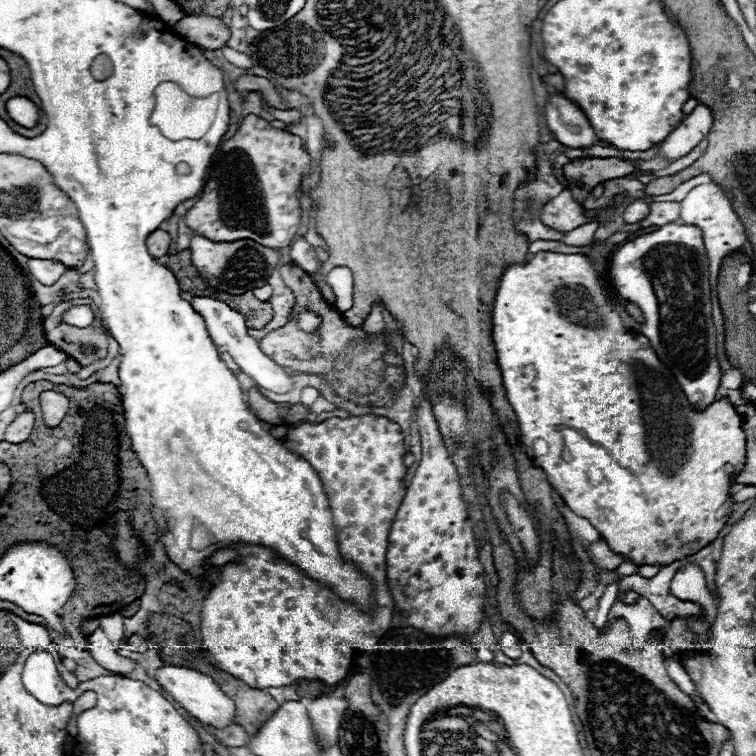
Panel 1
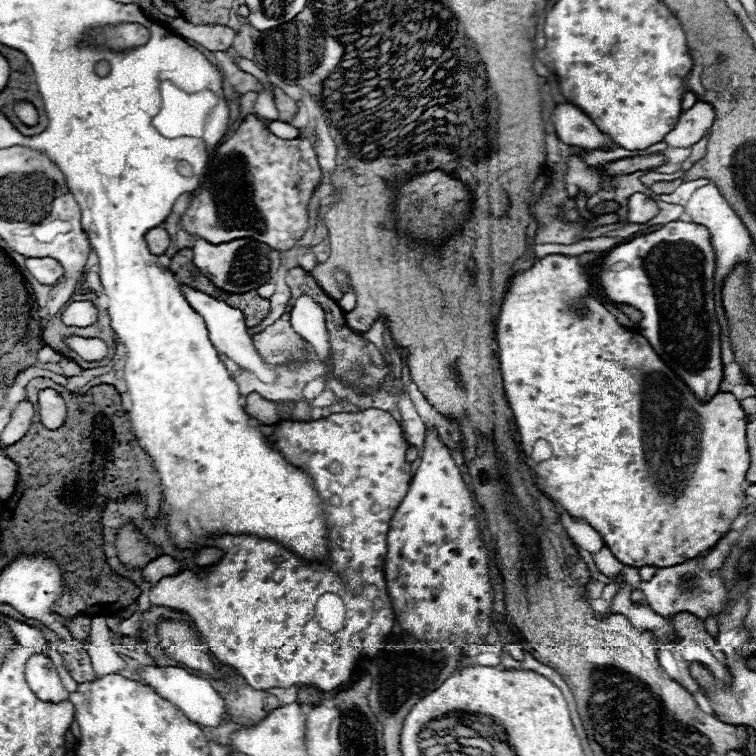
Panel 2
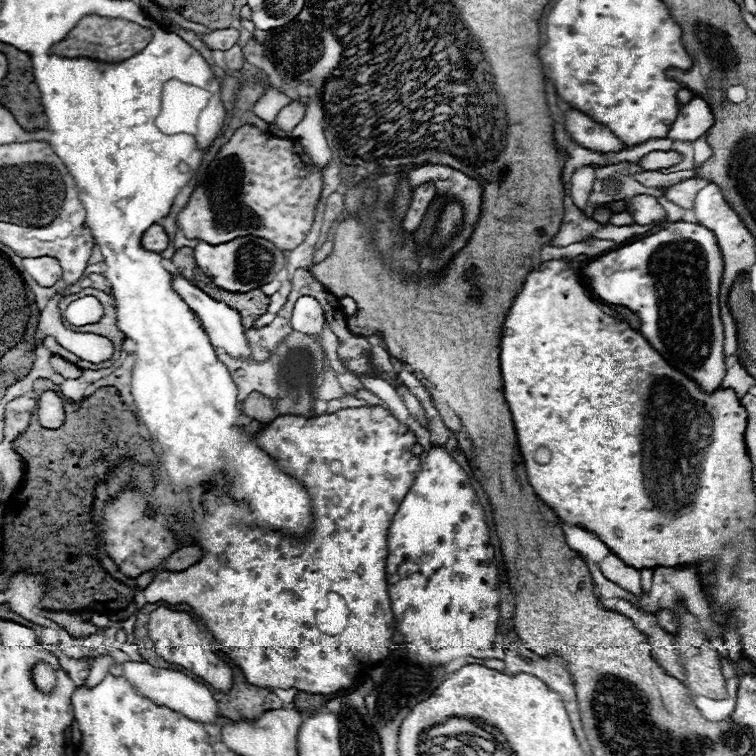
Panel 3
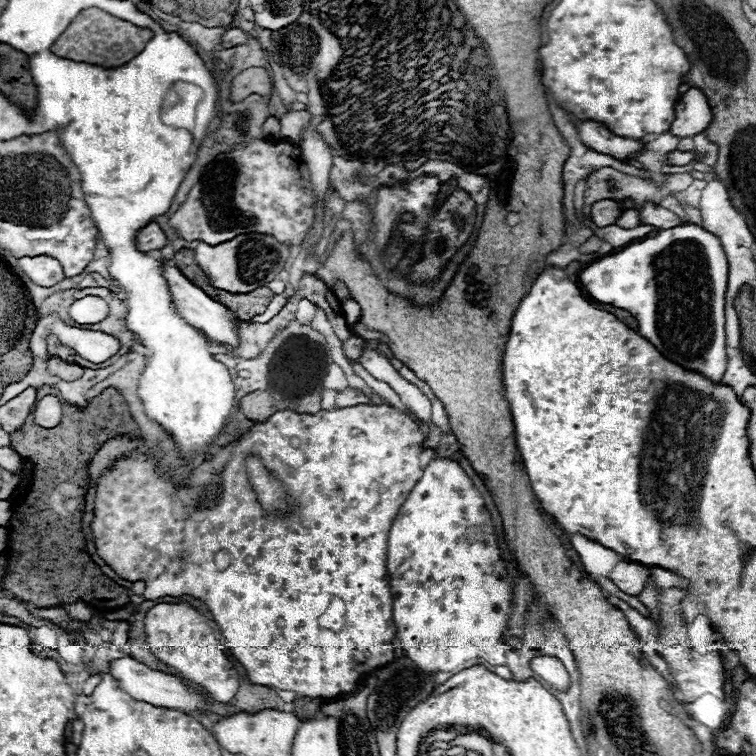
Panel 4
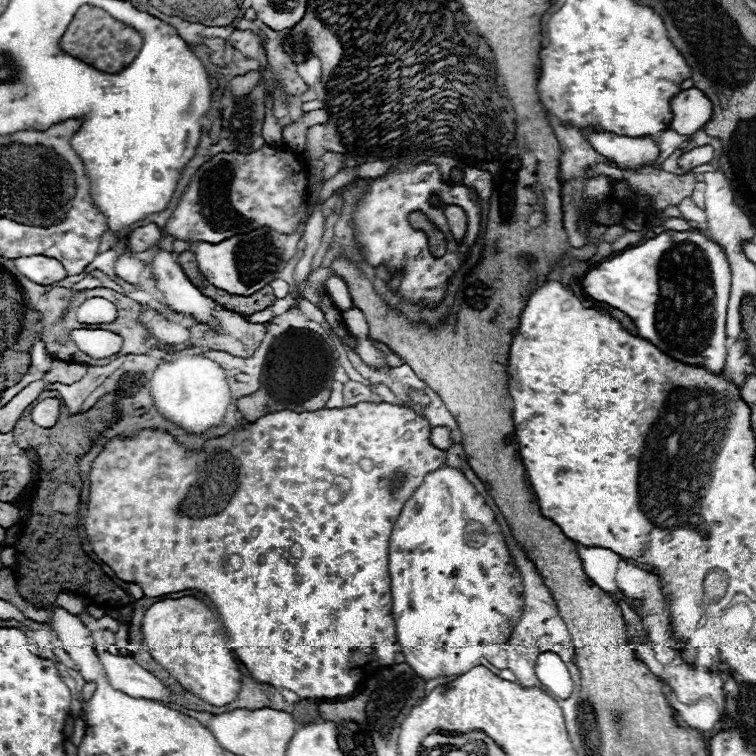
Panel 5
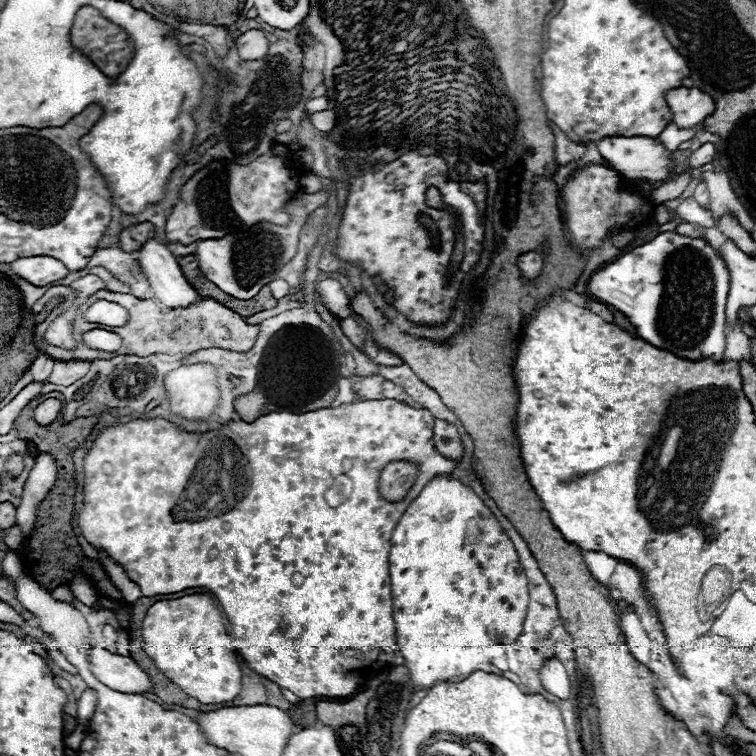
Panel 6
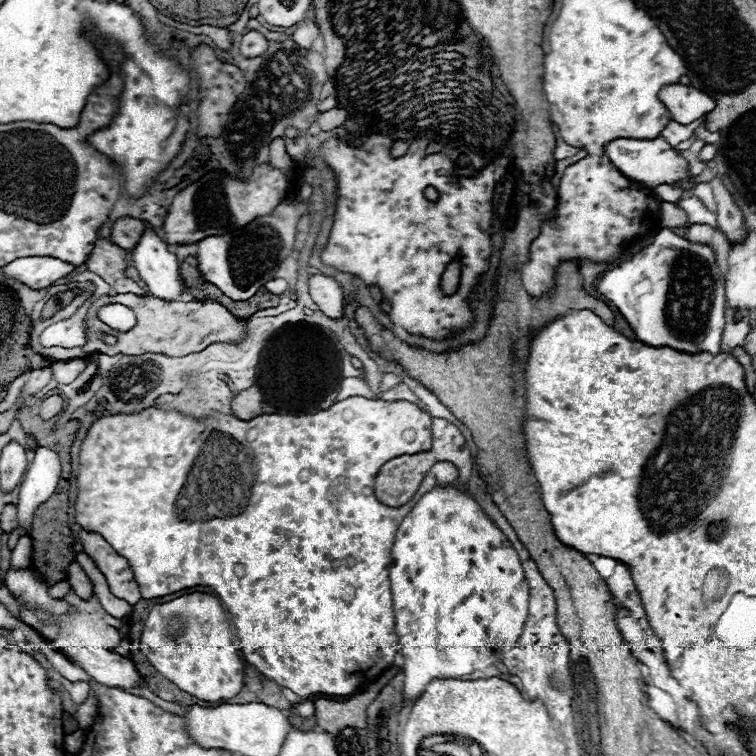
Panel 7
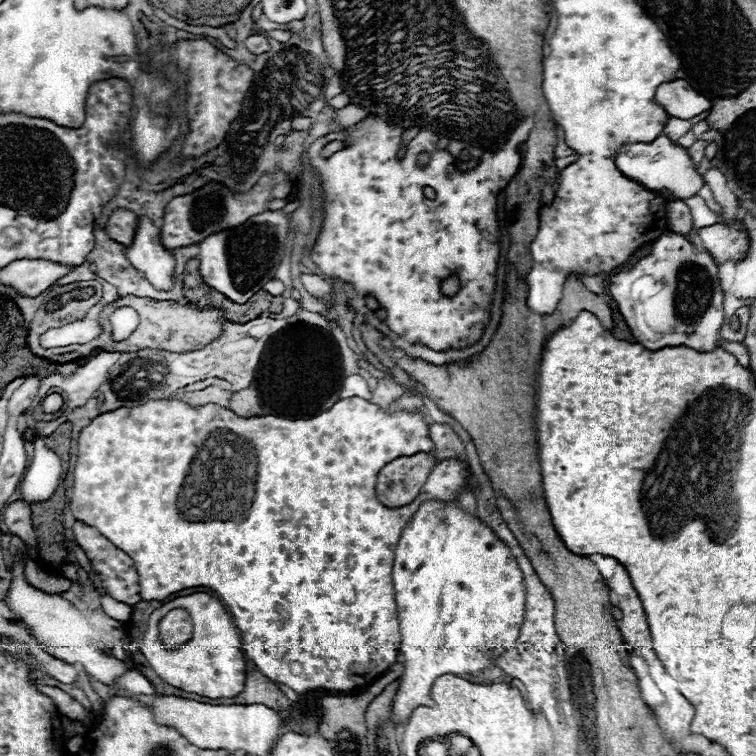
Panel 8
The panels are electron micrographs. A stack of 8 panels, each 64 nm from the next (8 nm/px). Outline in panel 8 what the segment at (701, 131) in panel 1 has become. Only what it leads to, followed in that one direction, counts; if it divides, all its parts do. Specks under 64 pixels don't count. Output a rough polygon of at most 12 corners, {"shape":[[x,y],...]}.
{"shape":[[686,80],[660,84],[656,102],[672,118],[688,120],[712,104]]}

